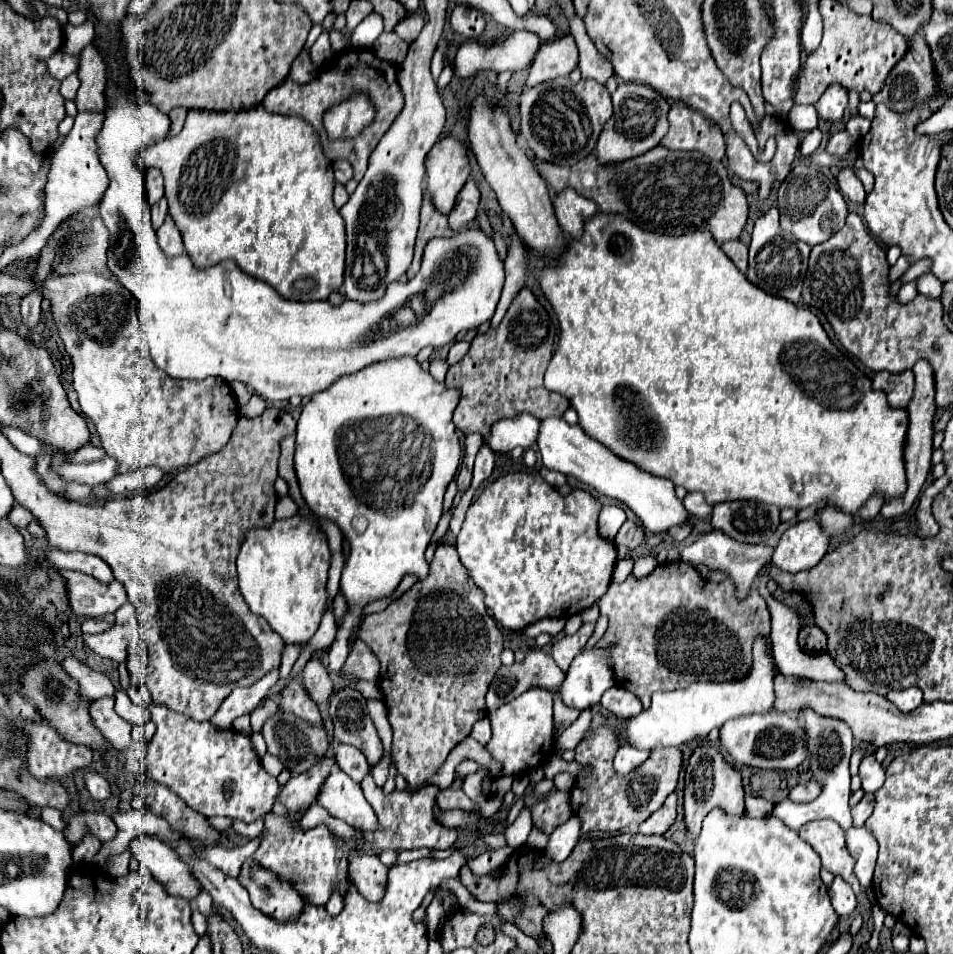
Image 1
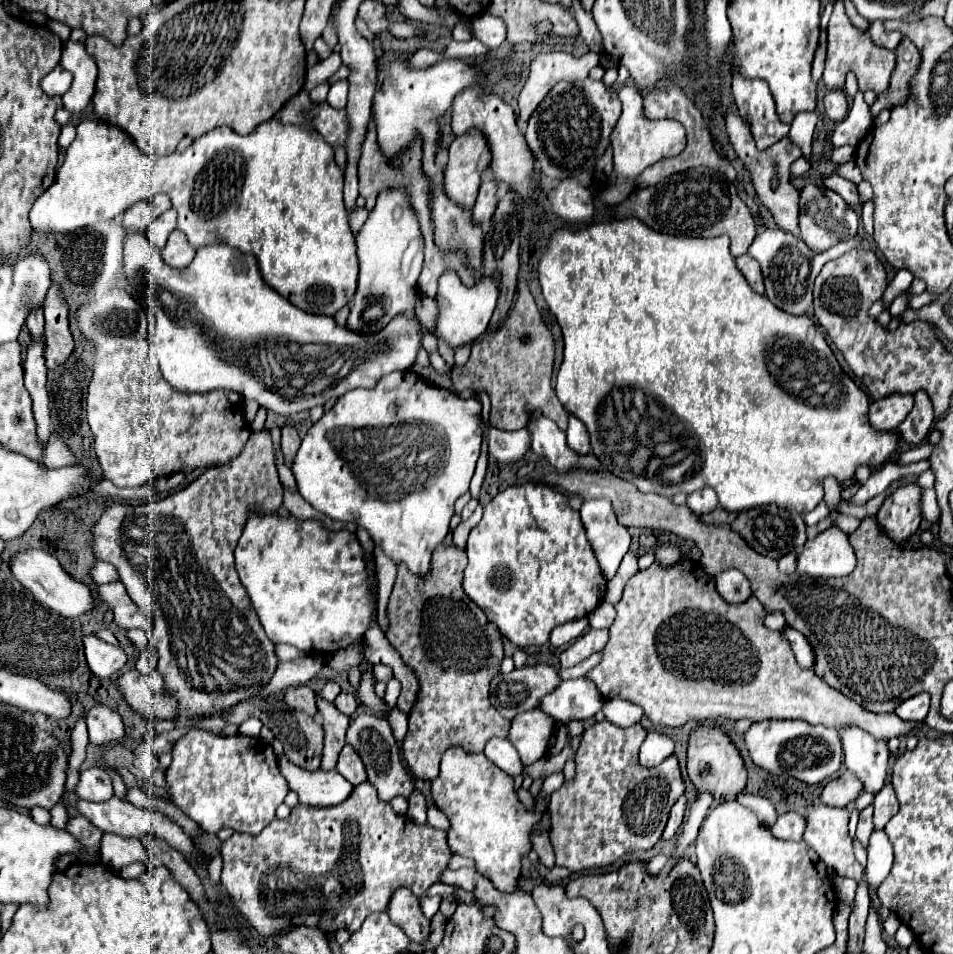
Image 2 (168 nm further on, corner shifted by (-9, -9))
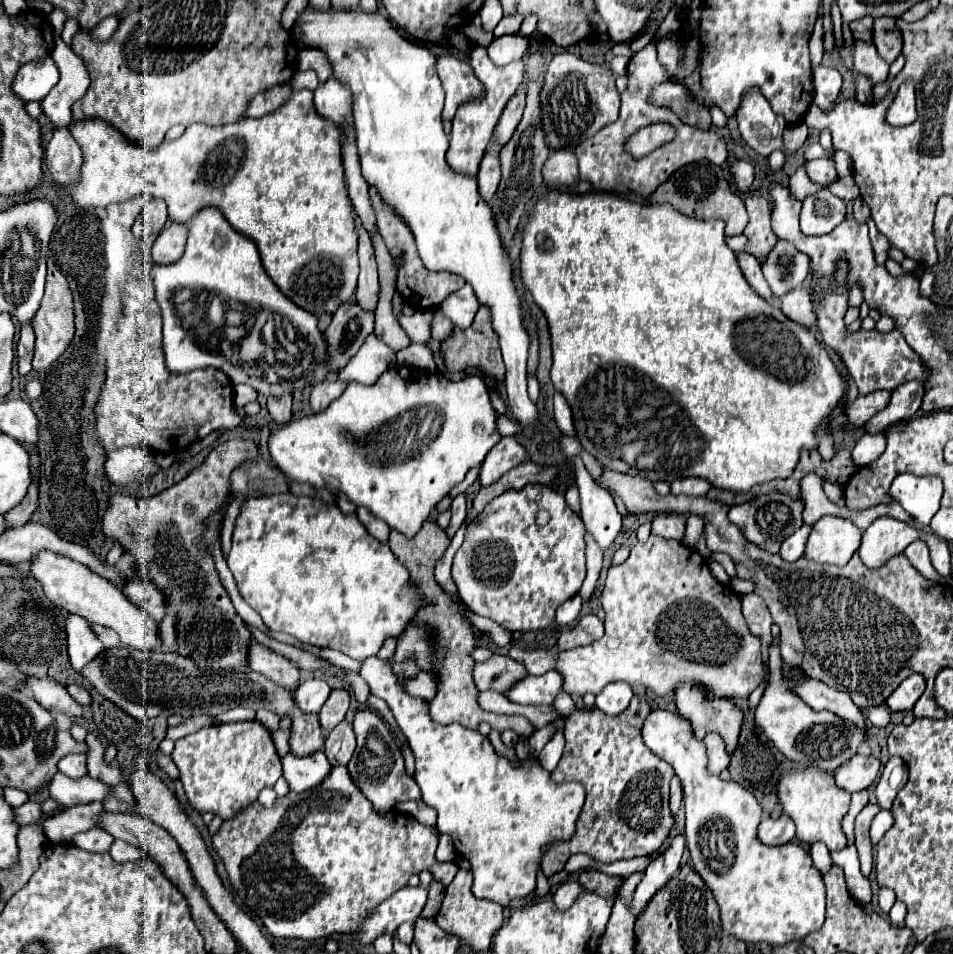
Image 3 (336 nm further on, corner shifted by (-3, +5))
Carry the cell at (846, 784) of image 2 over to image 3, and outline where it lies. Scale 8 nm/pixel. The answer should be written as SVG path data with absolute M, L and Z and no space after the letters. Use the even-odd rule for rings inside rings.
M856 754L850 762L846 762L846 766L840 766L834 772L834 776L838 786L842 786L842 790L856 792L856 790L868 788L876 780L880 768L882 768L880 758Z

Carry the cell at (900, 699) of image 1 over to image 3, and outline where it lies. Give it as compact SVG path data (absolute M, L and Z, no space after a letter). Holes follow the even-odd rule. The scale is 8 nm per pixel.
M920 674L908 676L908 678L890 694L890 698L886 700L888 708L894 710L894 712L896 712L896 710L912 710L914 704L918 702L918 698L924 694L924 686L926 686L924 676L920 676Z

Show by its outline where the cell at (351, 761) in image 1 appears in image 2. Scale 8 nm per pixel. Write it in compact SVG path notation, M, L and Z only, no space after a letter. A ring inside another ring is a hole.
M346 744L340 752L340 758L338 758L338 772L354 786L358 786L360 782L364 782L368 776L366 776L366 768L360 760L360 756L354 752L354 748L350 744Z

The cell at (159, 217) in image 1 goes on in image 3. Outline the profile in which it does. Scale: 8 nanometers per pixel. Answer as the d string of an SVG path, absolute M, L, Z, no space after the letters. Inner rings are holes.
M152 198L150 202L144 204L138 220L132 226L132 234L138 238L148 238L148 236L158 236L168 220L168 210L166 204L160 198Z

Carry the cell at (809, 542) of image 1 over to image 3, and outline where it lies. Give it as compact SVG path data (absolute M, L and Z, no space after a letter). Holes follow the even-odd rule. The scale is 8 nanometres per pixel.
M824 516L812 526L806 544L806 558L818 564L846 566L852 554L860 548L860 538L862 530L850 520Z

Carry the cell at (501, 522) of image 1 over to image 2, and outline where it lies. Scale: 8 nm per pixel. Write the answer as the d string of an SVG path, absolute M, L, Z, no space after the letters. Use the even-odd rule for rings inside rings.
M542 482L514 484L496 494L486 504L482 520L470 530L466 552L468 566L464 570L464 592L484 608L488 620L492 620L502 636L518 648L542 646L556 626L590 616L606 592L608 582L586 538L580 512L568 506L562 492L552 490Z

